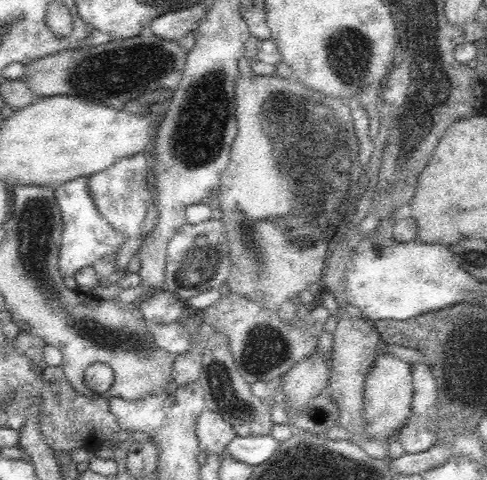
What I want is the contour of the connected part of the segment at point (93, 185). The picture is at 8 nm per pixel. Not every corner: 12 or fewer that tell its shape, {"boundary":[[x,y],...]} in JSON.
{"boundary":[[145,154],[87,177],[99,214],[127,239],[154,202]]}

